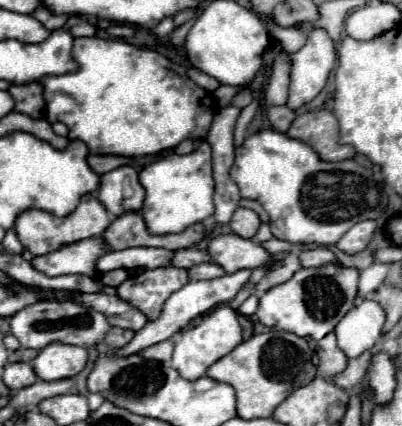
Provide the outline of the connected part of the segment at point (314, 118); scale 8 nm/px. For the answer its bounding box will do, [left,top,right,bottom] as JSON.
[286,110,356,162]

